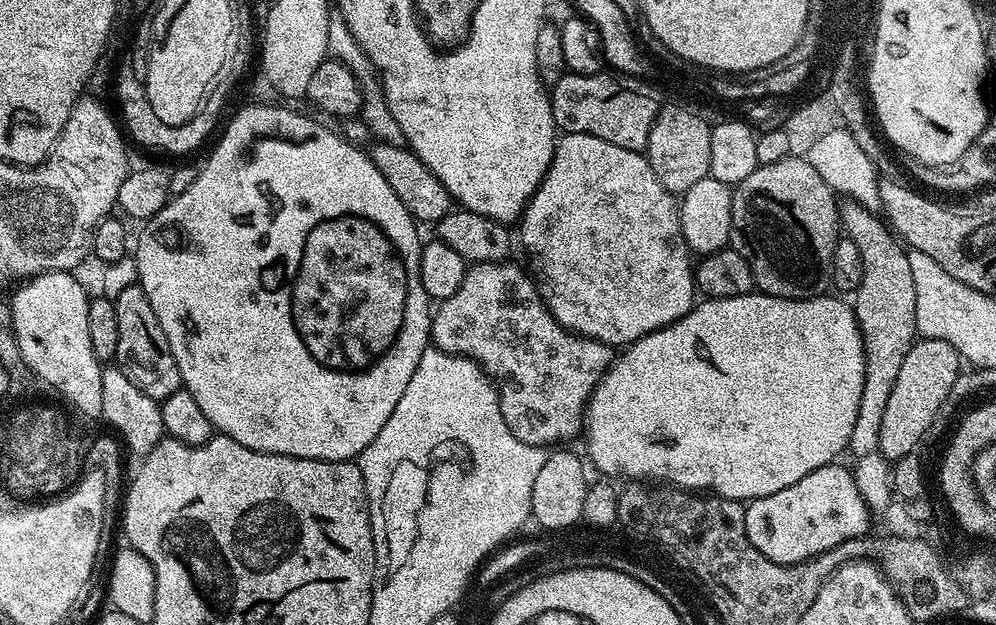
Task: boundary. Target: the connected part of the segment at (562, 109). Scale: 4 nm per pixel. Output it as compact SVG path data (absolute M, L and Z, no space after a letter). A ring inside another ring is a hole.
M567 71L562 78L558 78L556 84L551 85L552 113L556 127L564 134L590 134L594 138L602 138L602 142L622 146L622 150L643 153L650 142L650 130L661 110L661 101L656 101L652 92L640 94L622 86L615 75L604 75L603 71L594 74Z

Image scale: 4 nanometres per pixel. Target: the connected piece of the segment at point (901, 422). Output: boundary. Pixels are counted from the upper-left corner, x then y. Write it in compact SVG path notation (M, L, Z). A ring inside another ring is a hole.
M920 338L913 343L910 354L906 354L898 370L894 390L890 390L890 399L882 413L882 430L878 430L878 442L885 460L895 462L917 451L920 439L931 430L940 407L950 400L955 379L961 371L961 358L950 342Z

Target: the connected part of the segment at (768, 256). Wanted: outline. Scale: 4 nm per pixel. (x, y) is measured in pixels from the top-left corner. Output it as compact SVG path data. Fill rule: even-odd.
M792 154L789 155L787 160L762 164L754 170L754 174L750 174L750 178L746 178L741 184L735 185L732 193L730 247L738 254L742 254L742 258L746 258L746 262L750 266L753 285L763 292L765 296L777 296L778 298L790 298L791 300L809 300L812 296L825 295L832 288L830 258L834 258L834 246L841 238L842 229L840 226L840 209L838 207L837 193L833 192L830 185L824 181L822 174L818 174L818 170L814 170L814 166L810 166L808 159Z

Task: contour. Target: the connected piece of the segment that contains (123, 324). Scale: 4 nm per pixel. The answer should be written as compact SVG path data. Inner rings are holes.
M138 284L124 288L113 301L118 312L118 350L116 351L116 364L122 374L142 390L150 398L163 402L170 398L181 388L180 375L178 374L178 362L170 352L169 343L166 342L166 334L162 331L154 308L149 299Z

